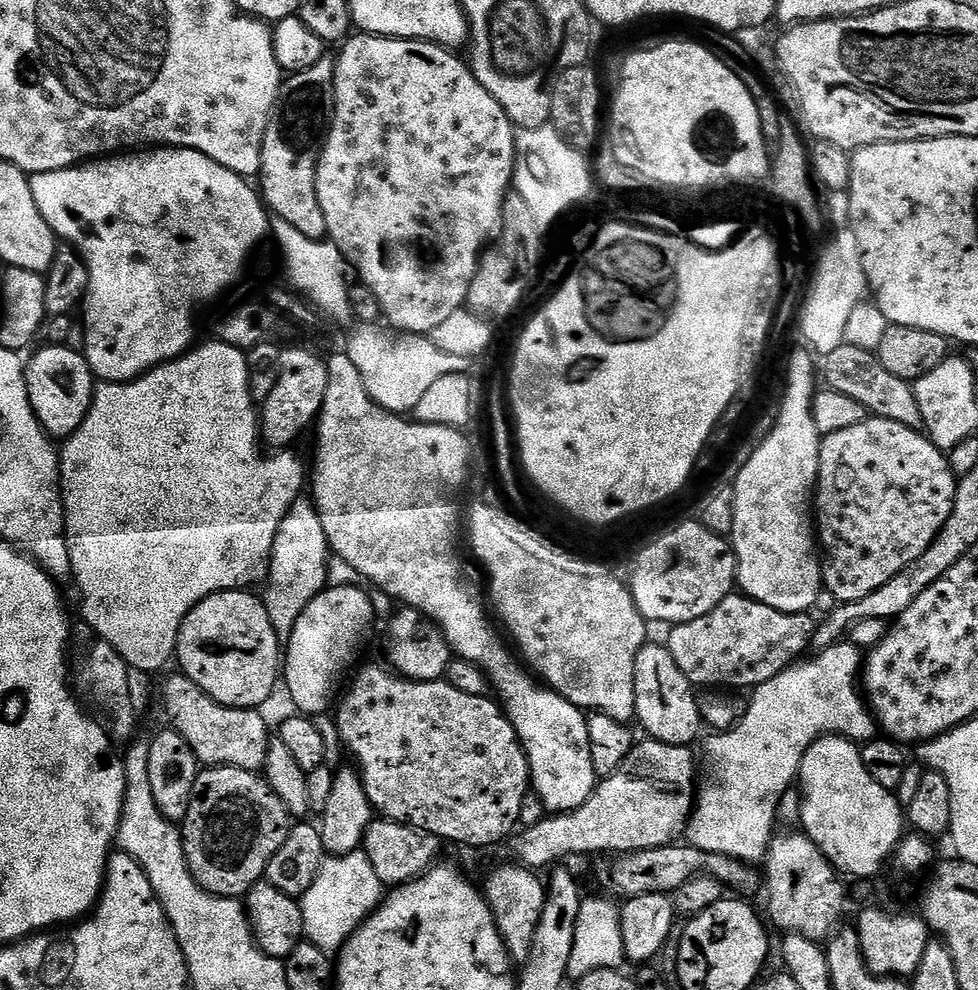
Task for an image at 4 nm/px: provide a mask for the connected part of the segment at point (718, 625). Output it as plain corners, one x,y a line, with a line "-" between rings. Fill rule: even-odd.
733,594
722,598
722,602
718,602
710,614
702,614
702,618
694,618
690,622
671,625
667,629
666,647
674,662
678,662
678,670
682,670
682,674
686,674
694,686
704,690
755,690
760,684
770,682
770,678
782,674
782,670
797,663
807,653
804,651
812,648
818,623
817,617
814,617
807,612
774,610
774,606
766,606
749,596

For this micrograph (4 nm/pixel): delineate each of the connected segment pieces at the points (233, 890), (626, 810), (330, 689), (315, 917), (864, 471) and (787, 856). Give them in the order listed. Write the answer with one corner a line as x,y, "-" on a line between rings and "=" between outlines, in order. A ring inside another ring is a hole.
208,766
196,775
194,790
190,794
190,810
182,821
184,853
192,876
210,894
229,898
247,897
253,886
265,879
270,858
278,854
289,831
290,817
286,806
282,806
278,794
270,790
263,775
247,772
244,768
223,766
=
651,738
641,741
641,744
639,741
633,746
622,766
614,770
614,774
603,777
597,783
592,797
585,804
578,806
573,812
545,815
544,819
539,820
534,826
517,831
511,841
512,852
516,855
513,857
530,869
541,870
540,868
546,867
547,864
564,862
567,856
584,856
587,852
623,854
677,843
685,835
688,819
692,817
694,785
698,780
697,753
695,756
691,747
670,746
666,742
658,742
=
352,584
328,586
310,600
296,620
282,660
282,682
290,689
299,713
319,716
333,707
344,674
375,620
369,593
=
362,850
345,856
328,856
314,878
314,886
299,897
304,923
304,940
329,954
339,953
365,920
380,907
386,895
386,886
374,871
370,858
=
869,418
858,426
850,426
850,430
838,430
838,434
823,437
820,442
820,474
814,489
814,528
818,533
818,544
822,549
822,584
840,600
855,602
858,598
868,598
873,590
887,589
895,581
896,576
914,558
918,558
932,545
937,534
950,518
952,506
956,498
958,478
952,473
948,458
941,452
923,431
907,428
893,420
=
784,830
784,833
773,835
772,842
768,846
768,855
764,857
762,861
762,876
766,881
766,888
768,884
768,916
767,919
777,924
778,927
781,928
781,933
791,934
794,936
805,936
806,938
810,938
811,940
815,940
817,942
827,941
828,937
832,935
833,932
837,931
840,919
844,916
844,884
845,881
842,879
841,873
837,872
835,868
833,868
832,863
829,862
828,859
822,854
822,850
818,850
818,846
814,846
814,842
810,839
810,837
805,836
803,831
800,830

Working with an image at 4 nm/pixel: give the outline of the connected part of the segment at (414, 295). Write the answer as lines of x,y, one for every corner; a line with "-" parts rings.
371,34
356,35
343,41
339,49
340,56
335,57
336,105
332,111
332,127
328,129
328,138
324,142
323,150
320,151
320,161
316,167
316,193
322,214
326,218
327,239
339,248
349,265
353,264
356,267
356,272
364,279
365,286
376,295
381,310
388,315
393,329
398,328
396,330
404,334
431,334
438,326
442,326
442,322
451,320
455,312
465,307
467,291
470,290
471,280
476,276
481,253
502,220
504,196
510,191
510,185
514,180
518,132
512,119
490,94
490,90
486,90
486,86
478,82
471,67
465,61
463,64
453,49
443,48
441,44
432,44
428,40
399,40
397,36

